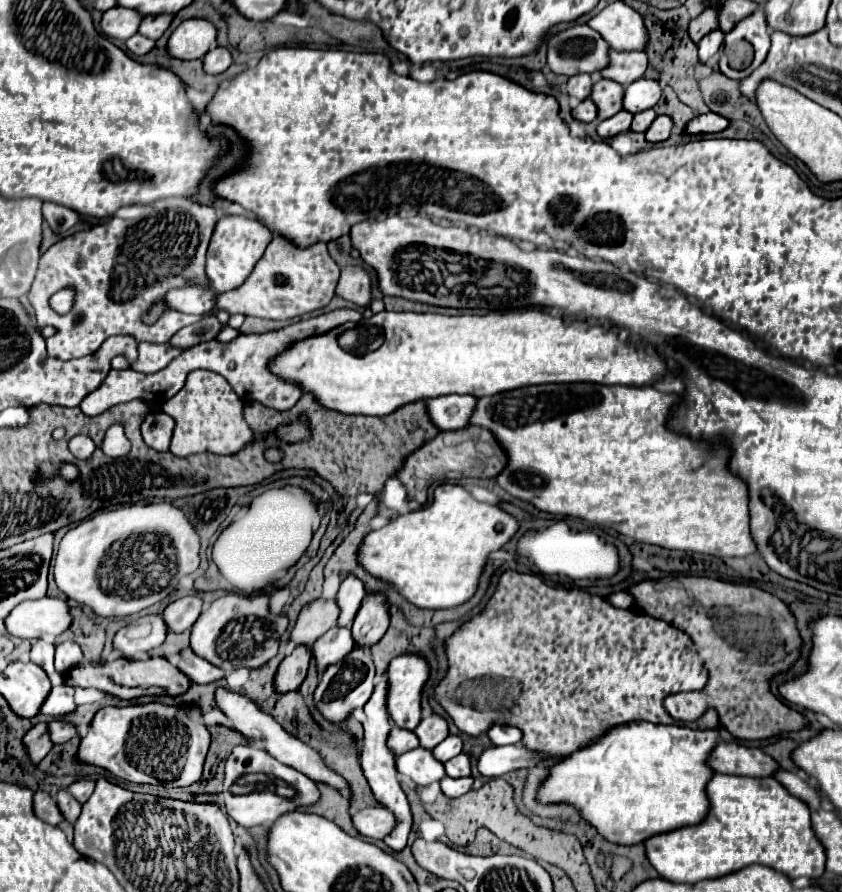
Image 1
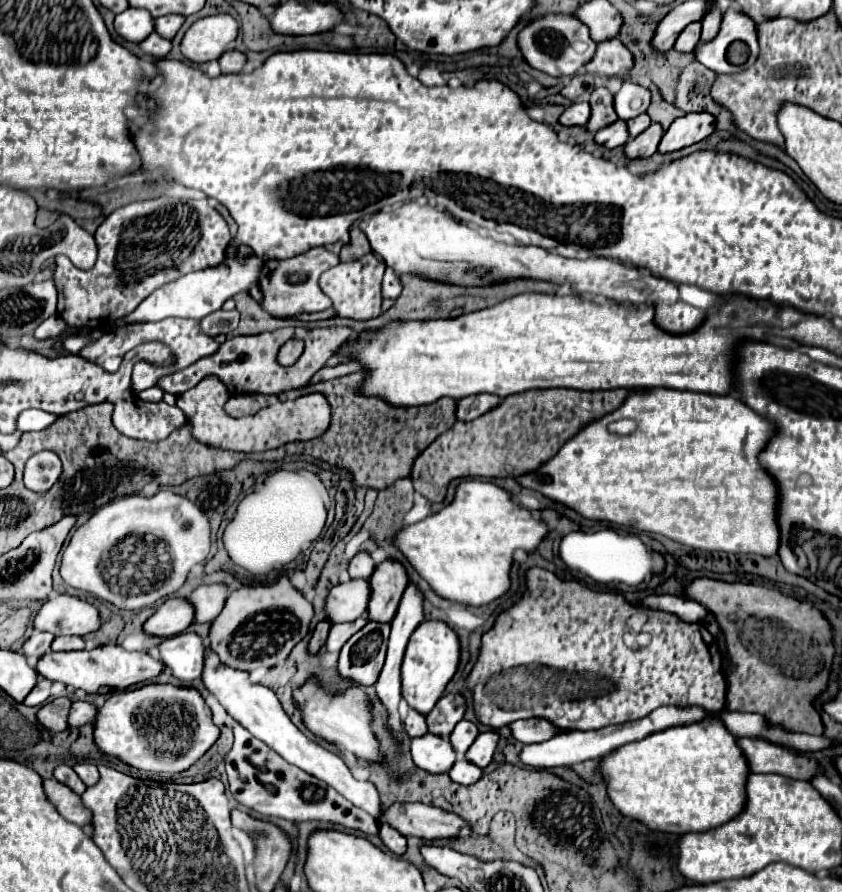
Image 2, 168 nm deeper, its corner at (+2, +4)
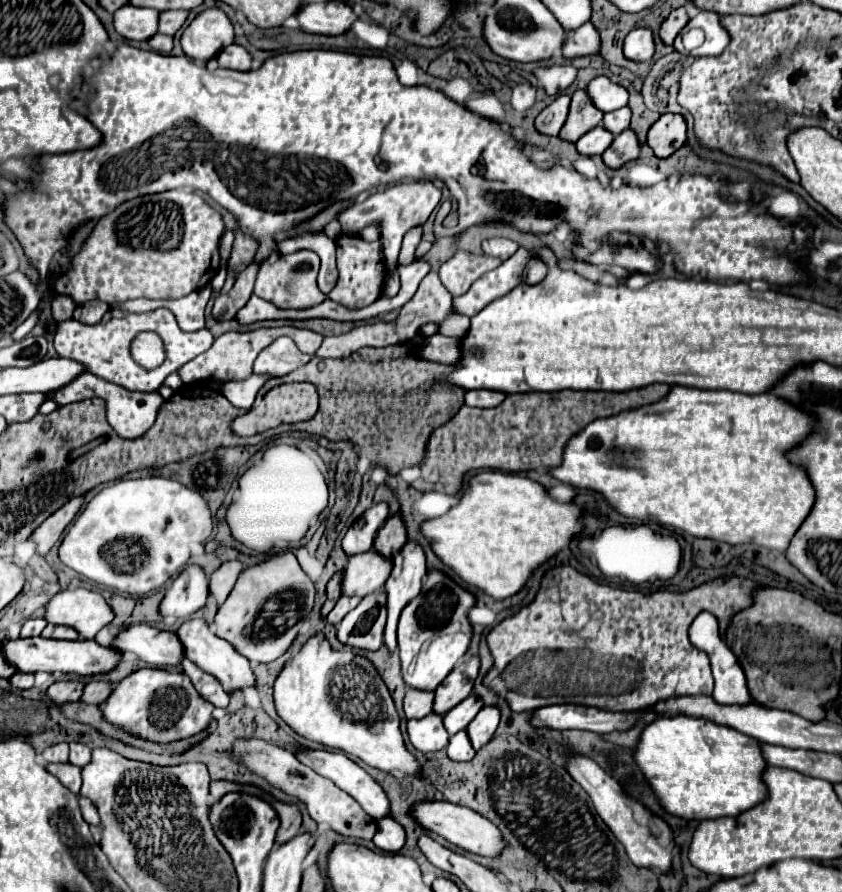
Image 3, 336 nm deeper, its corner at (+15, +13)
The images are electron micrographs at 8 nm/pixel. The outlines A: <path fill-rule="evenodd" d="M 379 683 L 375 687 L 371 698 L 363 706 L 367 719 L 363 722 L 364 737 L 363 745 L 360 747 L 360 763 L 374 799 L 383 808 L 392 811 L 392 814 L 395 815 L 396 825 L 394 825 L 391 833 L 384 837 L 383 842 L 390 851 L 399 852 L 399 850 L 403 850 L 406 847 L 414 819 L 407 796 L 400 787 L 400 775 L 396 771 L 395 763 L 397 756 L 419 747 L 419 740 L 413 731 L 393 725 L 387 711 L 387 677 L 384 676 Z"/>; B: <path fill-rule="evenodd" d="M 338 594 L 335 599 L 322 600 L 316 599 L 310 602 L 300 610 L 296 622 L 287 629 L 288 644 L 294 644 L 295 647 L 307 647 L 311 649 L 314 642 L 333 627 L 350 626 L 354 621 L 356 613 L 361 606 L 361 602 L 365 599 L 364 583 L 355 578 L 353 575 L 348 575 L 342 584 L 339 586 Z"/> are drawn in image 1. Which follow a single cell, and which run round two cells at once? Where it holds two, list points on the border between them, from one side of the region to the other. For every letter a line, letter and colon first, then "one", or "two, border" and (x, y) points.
A: two, border (393, 725), (387, 733), (386, 744), (387, 748), (396, 757)
B: two, border (335, 599), (335, 604), (338, 607), (335, 620), (336, 626)

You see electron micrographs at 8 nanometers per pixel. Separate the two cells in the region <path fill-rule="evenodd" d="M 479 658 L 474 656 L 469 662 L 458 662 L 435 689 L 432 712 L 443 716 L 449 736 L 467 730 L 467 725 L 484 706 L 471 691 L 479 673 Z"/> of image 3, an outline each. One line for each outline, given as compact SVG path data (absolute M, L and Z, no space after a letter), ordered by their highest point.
M474 656L469 662L458 662L445 680L438 685L434 692L433 713L444 716L472 694L473 682L479 673L479 658Z
M470 694L458 705L455 705L451 711L443 716L443 725L449 736L453 736L463 730L467 730L467 725L473 721L477 713L481 711L484 703L477 696Z

